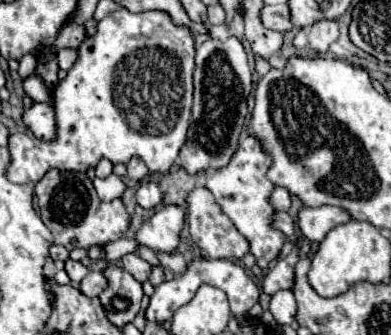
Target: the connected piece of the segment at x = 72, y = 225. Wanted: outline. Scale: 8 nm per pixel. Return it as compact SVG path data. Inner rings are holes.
M53 169L35 185L35 189L39 189L37 197L43 223L51 229L55 245L63 245L69 251L75 247L89 249L91 245L117 241L129 229L131 217L123 201L115 199L111 203L103 203L85 173L61 173Z

